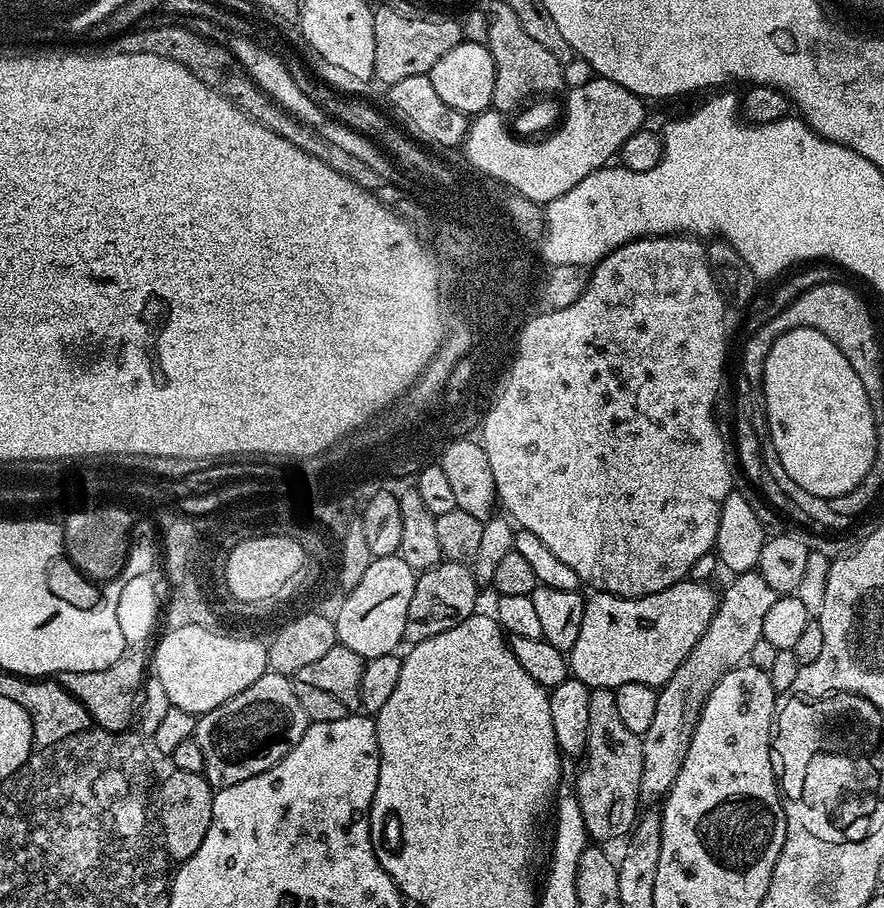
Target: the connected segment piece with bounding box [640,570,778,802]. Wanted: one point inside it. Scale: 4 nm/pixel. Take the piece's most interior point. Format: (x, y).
(736, 627)

